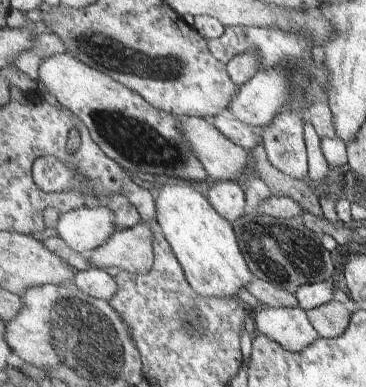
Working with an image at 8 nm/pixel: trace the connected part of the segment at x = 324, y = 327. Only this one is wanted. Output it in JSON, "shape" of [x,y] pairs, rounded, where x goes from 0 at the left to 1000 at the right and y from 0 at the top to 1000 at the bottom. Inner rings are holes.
{"shape":[[[904,773],[836,804],[869,868],[885,876],[932,868],[954,837],[956,809],[932,780]]]}

